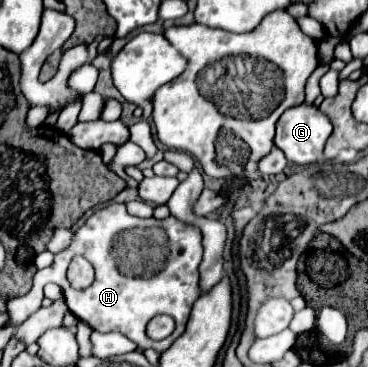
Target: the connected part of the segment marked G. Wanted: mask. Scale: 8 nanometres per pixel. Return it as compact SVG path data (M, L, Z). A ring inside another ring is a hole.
M308 104L286 110L276 124L274 144L294 164L314 164L322 158L324 144L332 134L330 120Z

